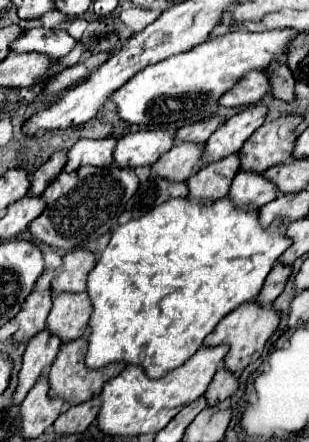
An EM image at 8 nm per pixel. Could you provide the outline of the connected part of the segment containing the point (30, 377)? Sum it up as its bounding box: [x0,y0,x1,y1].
[16,328,62,404]

